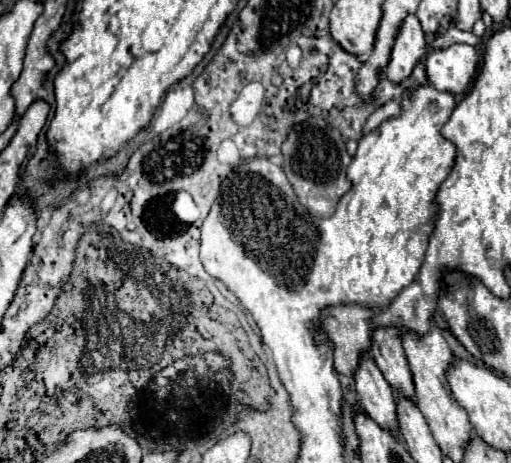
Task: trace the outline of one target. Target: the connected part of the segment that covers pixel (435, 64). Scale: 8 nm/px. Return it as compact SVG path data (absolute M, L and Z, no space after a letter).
M453 44L447 50L433 50L427 54L425 72L429 84L441 92L463 96L473 84L479 64L479 54L469 44Z

